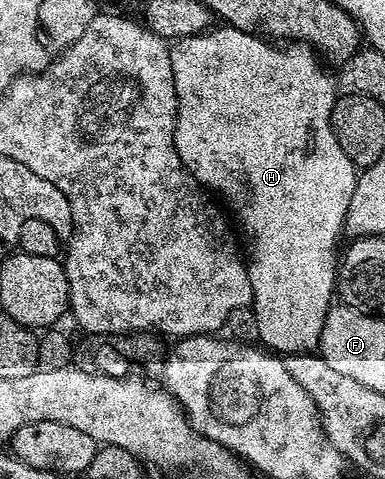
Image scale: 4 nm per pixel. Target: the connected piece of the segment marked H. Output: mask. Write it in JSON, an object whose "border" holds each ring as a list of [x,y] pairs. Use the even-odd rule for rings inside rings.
{"border":[[[219,24],[214,28],[208,28],[208,30],[203,34],[194,34],[188,38],[178,39],[178,41],[171,46],[171,63],[173,64],[173,84],[175,85],[175,91],[177,92],[177,120],[175,121],[175,147],[177,148],[177,156],[181,156],[181,164],[185,164],[187,171],[189,171],[190,174],[199,181],[200,186],[206,188],[208,191],[214,192],[216,195],[219,193],[225,201],[231,202],[231,210],[235,213],[235,218],[239,221],[239,226],[243,229],[243,234],[247,237],[248,244],[251,245],[248,250],[246,247],[245,261],[247,264],[249,284],[251,285],[253,311],[255,310],[255,330],[259,333],[260,338],[258,341],[262,343],[268,351],[274,352],[280,356],[309,354],[318,351],[321,328],[325,328],[325,316],[333,305],[333,295],[337,290],[337,250],[335,254],[335,245],[339,242],[339,233],[342,235],[345,230],[343,221],[349,212],[349,200],[353,197],[353,188],[355,187],[355,180],[357,177],[357,168],[353,163],[351,163],[349,156],[345,156],[345,152],[342,150],[341,144],[337,144],[337,136],[331,127],[331,109],[333,108],[333,104],[337,97],[337,89],[335,90],[334,80],[327,75],[326,68],[328,69],[328,67],[321,61],[320,55],[304,43],[292,42],[290,44],[276,44],[274,41],[268,40],[260,35],[250,34],[244,30],[238,30],[235,26],[228,26],[226,24]]]}

